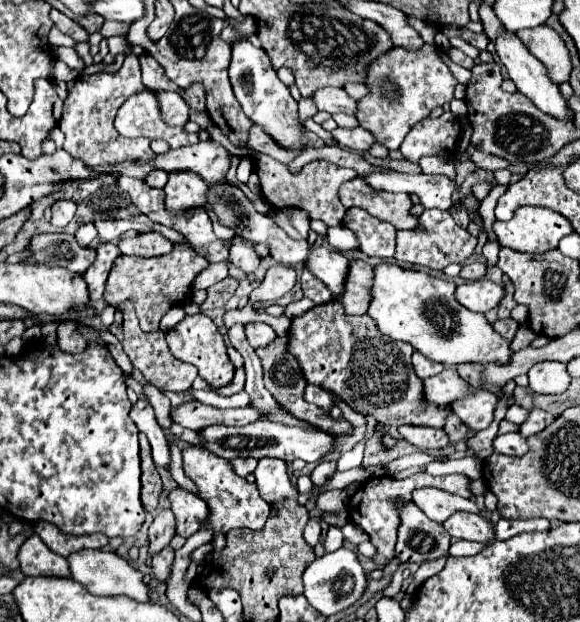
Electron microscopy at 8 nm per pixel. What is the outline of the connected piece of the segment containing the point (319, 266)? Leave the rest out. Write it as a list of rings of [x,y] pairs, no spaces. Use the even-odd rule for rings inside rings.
[[[311,245],[305,259],[305,269],[319,277],[331,289],[333,297],[337,297],[337,293],[341,293],[341,281],[345,281],[345,269],[349,269],[349,261],[335,249],[313,249]]]

